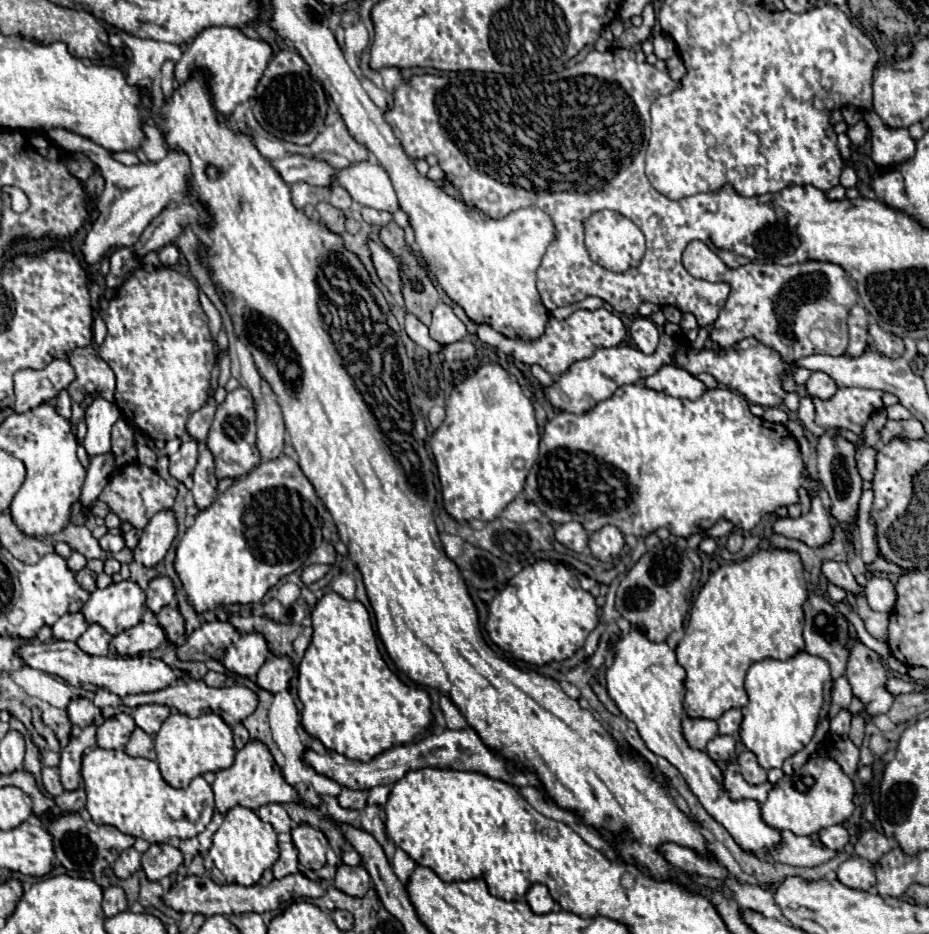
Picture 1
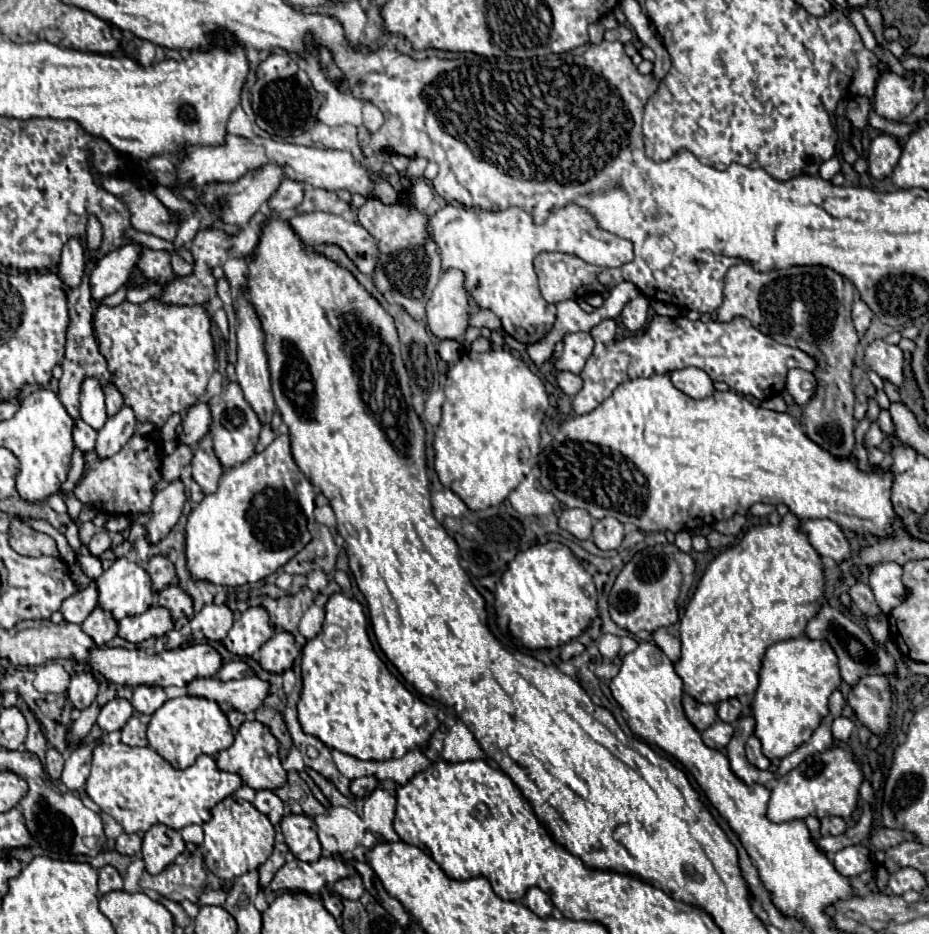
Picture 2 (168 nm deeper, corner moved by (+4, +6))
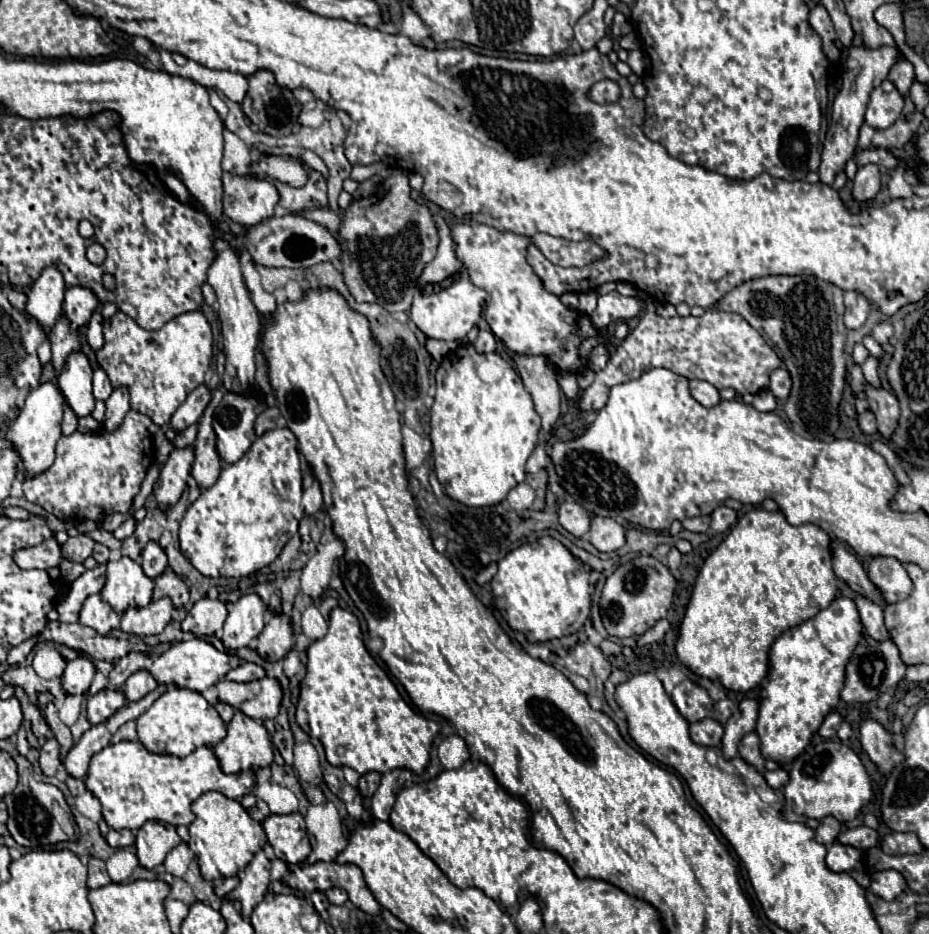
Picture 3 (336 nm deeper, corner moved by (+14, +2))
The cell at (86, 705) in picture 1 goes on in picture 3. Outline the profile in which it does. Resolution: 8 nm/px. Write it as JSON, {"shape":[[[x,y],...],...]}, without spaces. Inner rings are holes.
{"shape":[[[78,656],[68,662],[62,674],[62,686],[68,694],[84,694],[90,688],[90,682],[96,674],[96,668],[90,658]]]}

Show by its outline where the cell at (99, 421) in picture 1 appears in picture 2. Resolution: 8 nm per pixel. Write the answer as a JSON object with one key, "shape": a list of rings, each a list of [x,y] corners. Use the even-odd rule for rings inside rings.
{"shape":[[[86,378],[82,382],[80,390],[80,418],[92,426],[94,430],[100,430],[104,422],[108,420],[106,408],[104,408],[104,392],[94,378]]]}

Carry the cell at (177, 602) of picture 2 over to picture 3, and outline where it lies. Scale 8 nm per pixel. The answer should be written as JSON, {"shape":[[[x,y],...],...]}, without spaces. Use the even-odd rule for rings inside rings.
{"shape":[[[166,570],[156,578],[154,586],[154,598],[170,596],[176,608],[182,608],[188,602],[188,586],[186,580],[180,574],[174,574],[172,570]]]}

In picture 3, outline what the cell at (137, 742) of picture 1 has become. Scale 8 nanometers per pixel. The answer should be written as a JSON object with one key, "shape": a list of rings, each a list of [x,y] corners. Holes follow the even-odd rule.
{"shape":[[[126,722],[126,724],[122,724],[118,730],[116,730],[116,734],[112,736],[112,742],[116,744],[116,742],[122,742],[122,740],[136,740],[136,722]]]}

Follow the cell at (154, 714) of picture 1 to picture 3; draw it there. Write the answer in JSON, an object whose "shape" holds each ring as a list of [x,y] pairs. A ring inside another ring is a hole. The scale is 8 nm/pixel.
{"shape":[[[138,670],[124,682],[124,696],[128,702],[136,702],[144,698],[148,692],[152,692],[156,686],[158,682],[148,670]]]}

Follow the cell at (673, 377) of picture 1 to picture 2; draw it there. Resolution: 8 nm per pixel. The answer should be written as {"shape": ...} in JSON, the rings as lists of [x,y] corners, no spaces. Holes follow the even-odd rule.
{"shape":[[[682,368],[668,372],[672,384],[690,398],[708,398],[714,392],[710,376],[700,368]]]}

